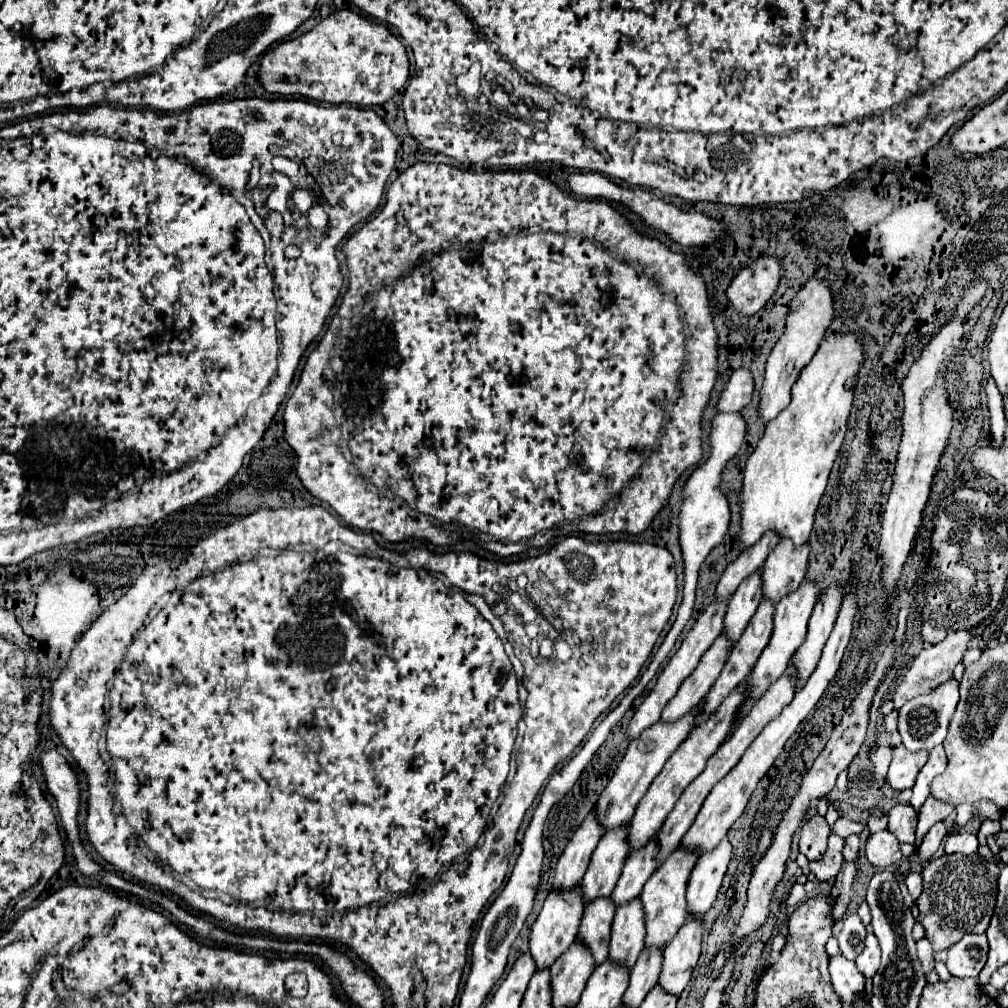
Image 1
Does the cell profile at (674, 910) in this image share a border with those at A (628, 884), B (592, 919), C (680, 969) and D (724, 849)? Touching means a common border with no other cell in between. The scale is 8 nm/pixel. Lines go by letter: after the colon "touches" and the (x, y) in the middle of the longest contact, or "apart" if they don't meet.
A: touches (646, 881)
B: apart
C: touches (677, 931)
D: touches (687, 884)

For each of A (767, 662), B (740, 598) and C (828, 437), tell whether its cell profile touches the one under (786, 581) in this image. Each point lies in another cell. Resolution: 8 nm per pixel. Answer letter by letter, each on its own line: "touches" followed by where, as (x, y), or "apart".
A: touches (791, 591)
B: touches (760, 584)
C: touches (793, 542)

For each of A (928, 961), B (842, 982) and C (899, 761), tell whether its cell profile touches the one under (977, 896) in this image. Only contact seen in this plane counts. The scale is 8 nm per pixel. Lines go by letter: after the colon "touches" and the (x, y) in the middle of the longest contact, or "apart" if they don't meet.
A: touches (931, 943)
B: apart
C: apart

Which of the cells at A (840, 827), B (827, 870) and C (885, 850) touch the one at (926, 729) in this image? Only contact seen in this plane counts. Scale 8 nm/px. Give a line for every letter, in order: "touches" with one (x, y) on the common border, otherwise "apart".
A: apart
B: apart
C: apart

